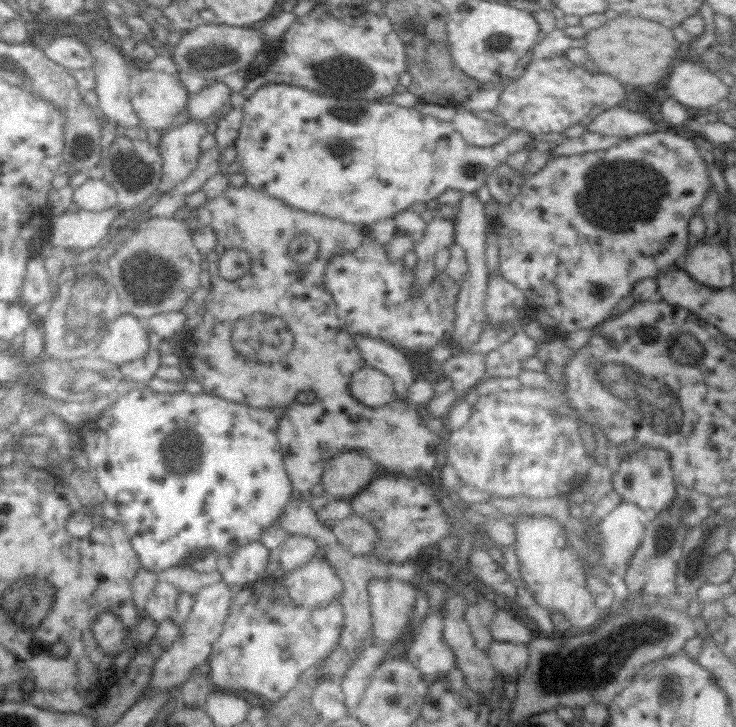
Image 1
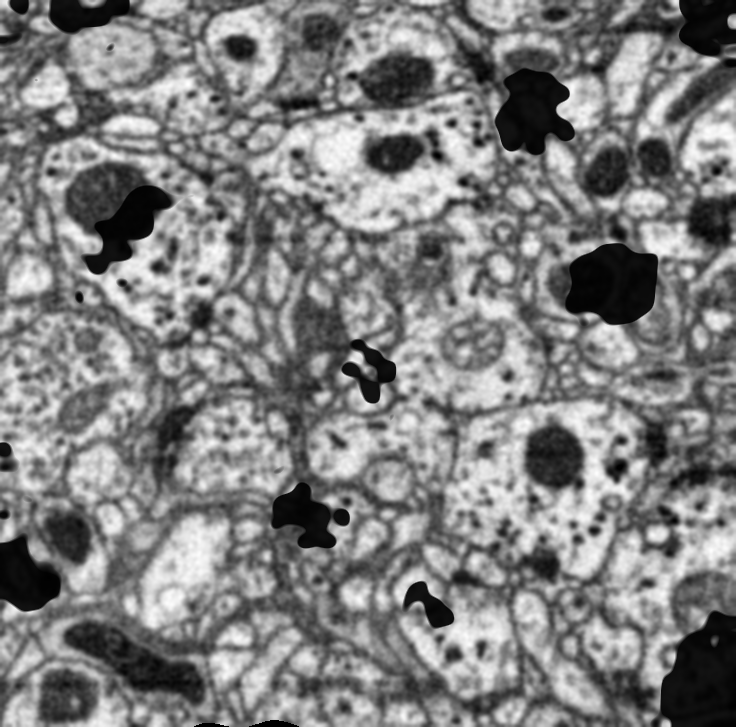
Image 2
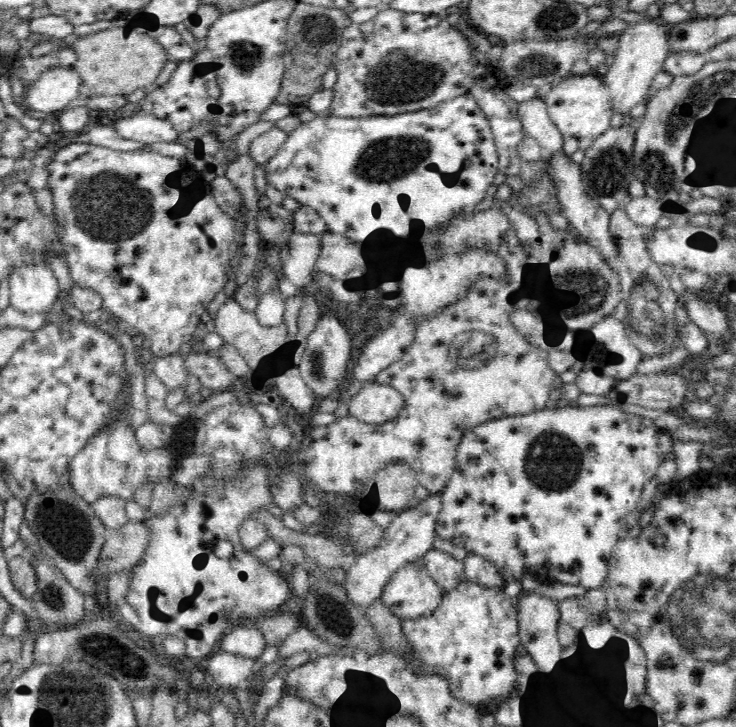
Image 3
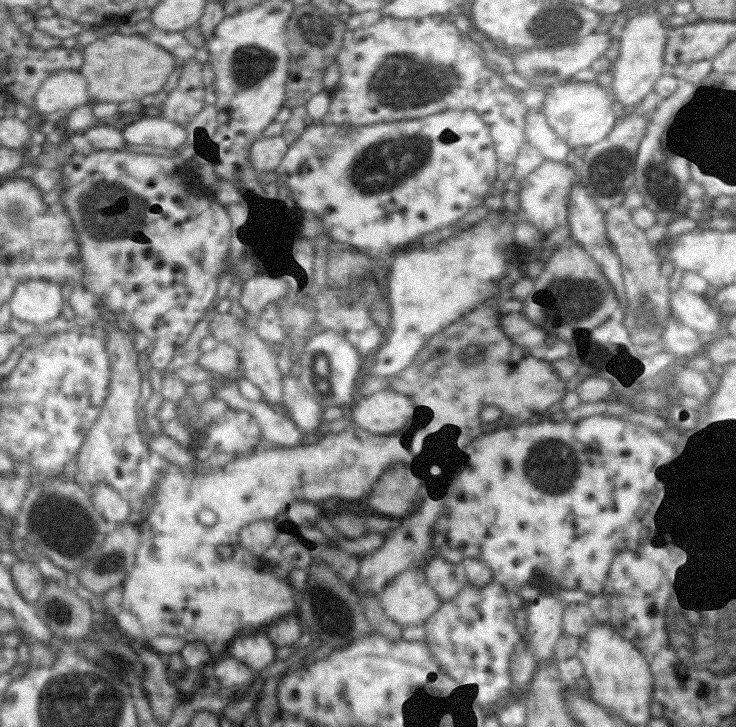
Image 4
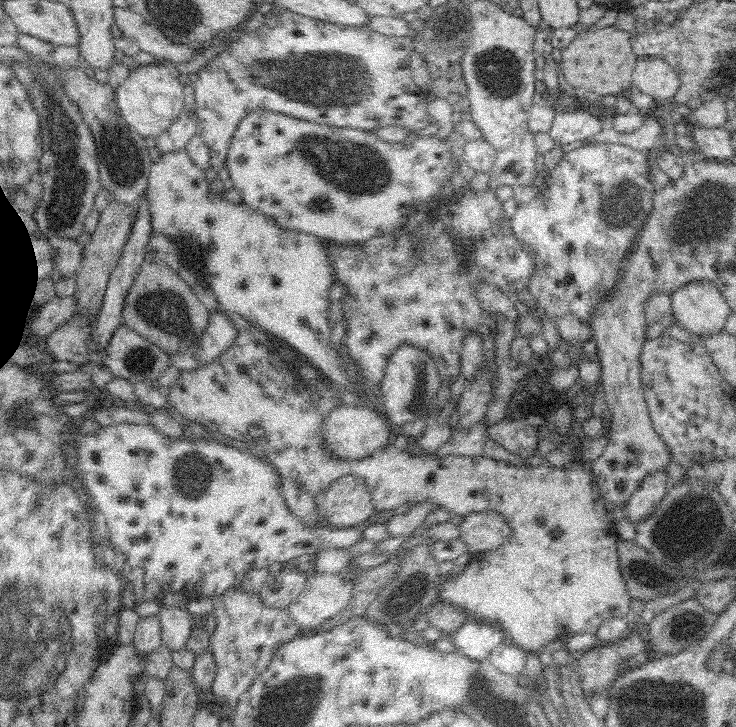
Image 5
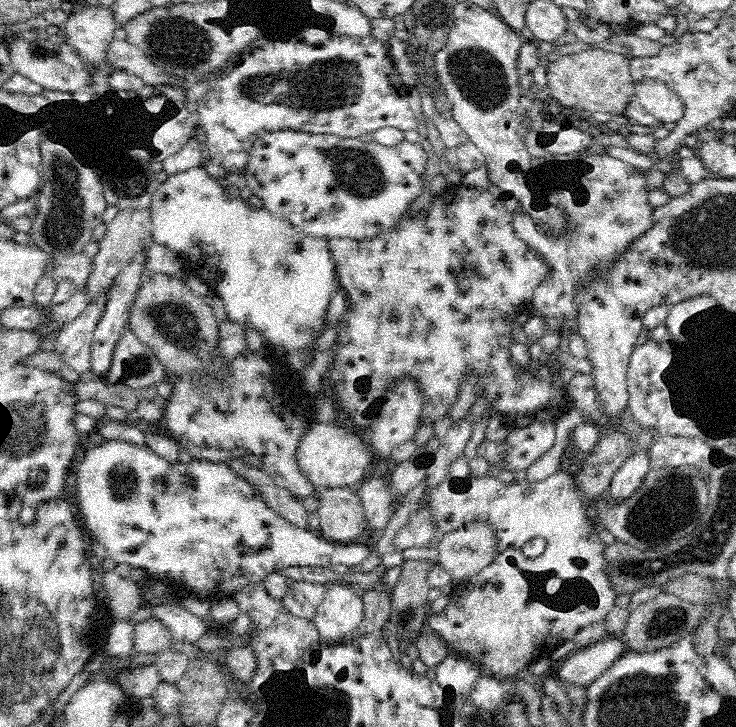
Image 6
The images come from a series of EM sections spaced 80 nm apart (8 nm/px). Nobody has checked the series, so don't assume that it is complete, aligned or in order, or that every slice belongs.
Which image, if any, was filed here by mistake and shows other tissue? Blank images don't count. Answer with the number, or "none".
none

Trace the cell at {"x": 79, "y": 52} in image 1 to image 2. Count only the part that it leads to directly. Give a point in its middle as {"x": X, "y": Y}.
{"x": 676, "y": 55}

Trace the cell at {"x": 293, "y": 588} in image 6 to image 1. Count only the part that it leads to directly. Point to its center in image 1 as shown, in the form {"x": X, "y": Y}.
{"x": 296, "y": 550}

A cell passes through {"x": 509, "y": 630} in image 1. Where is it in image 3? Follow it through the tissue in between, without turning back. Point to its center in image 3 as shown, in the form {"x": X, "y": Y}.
{"x": 246, "y": 640}

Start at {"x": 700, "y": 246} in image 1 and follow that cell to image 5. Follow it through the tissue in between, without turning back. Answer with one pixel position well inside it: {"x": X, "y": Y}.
{"x": 700, "y": 308}

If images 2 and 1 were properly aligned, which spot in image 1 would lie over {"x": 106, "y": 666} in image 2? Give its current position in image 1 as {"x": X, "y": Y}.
{"x": 629, "y": 666}

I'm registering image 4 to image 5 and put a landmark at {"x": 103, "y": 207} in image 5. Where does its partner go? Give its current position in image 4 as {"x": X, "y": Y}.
{"x": 629, "y": 211}

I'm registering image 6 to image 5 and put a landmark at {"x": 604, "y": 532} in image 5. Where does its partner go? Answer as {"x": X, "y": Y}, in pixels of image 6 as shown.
{"x": 582, "y": 530}

